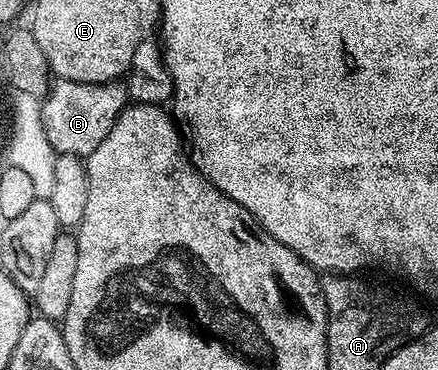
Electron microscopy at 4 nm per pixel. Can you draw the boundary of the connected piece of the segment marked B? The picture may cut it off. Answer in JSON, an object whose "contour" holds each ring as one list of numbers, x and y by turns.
{"contour":[[55,79,46,95,42,96,39,119,52,151,59,155,86,157,101,145,117,121,120,111,128,106,129,96,122,82,77,83]]}

